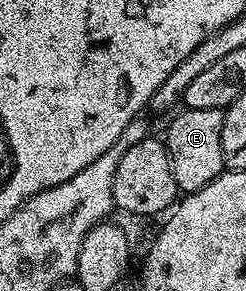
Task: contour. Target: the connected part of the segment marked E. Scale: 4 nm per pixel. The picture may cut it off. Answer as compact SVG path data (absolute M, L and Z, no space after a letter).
M195 108L194 110L182 109L181 114L174 113L173 119L169 122L169 131L163 134L165 147L169 149L169 159L171 160L171 172L175 172L175 184L182 195L195 192L211 180L215 180L226 169L223 160L223 124L225 123L225 111L215 108Z

